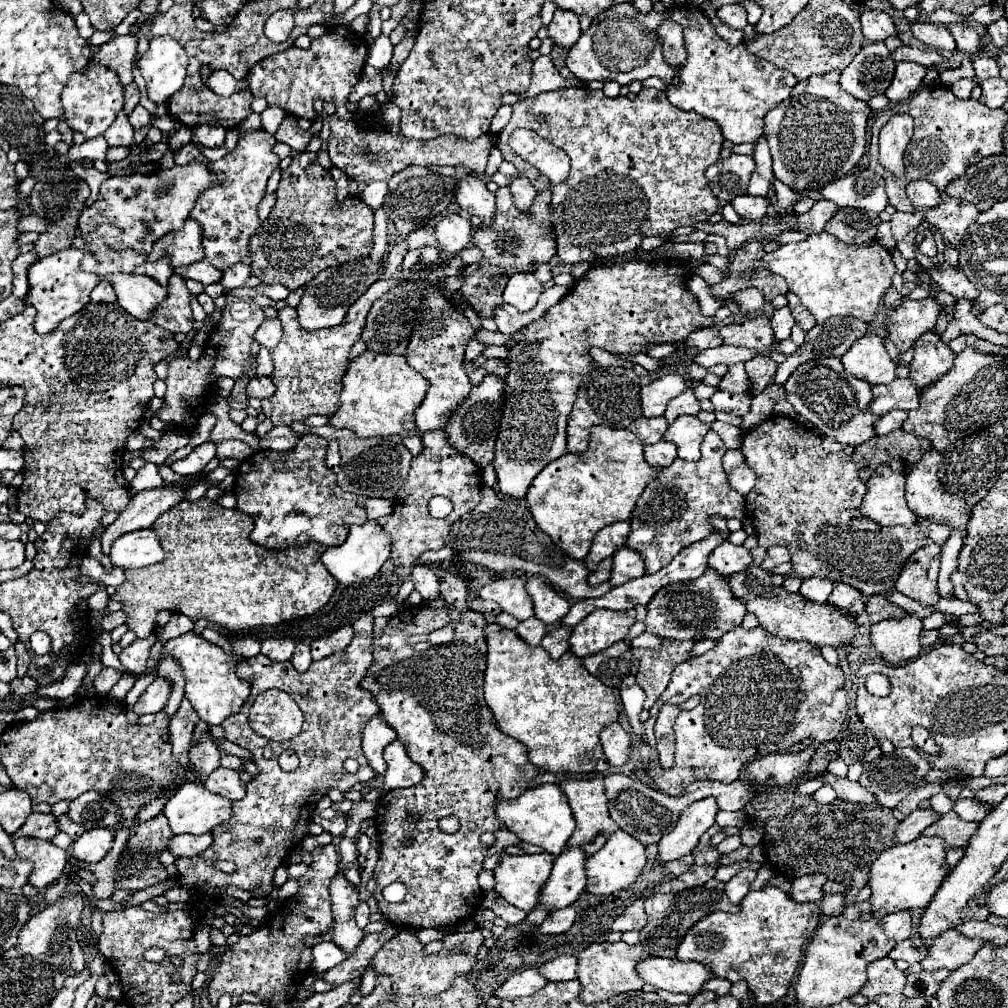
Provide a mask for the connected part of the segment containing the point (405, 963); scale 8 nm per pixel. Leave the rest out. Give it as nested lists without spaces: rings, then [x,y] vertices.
[[[476,928],[472,932],[454,932],[442,940],[444,948],[432,956],[424,956],[424,946],[418,942],[416,934],[410,930],[402,930],[384,944],[372,964],[376,966],[378,974],[388,974],[394,980],[394,992],[398,994],[422,994],[432,996],[446,990],[456,974],[468,974],[476,964],[476,952],[482,946],[482,930]]]

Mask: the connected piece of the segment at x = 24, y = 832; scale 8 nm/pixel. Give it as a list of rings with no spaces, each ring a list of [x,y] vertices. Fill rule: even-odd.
[[[32,812],[28,816],[28,820],[22,824],[22,828],[14,834],[14,838],[18,836],[34,836],[34,838],[42,838],[42,840],[52,840],[58,834],[58,822],[52,814],[36,814]]]

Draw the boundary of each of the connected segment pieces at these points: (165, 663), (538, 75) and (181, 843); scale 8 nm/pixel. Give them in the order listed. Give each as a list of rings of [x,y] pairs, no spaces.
[[[166,658],[166,660],[162,660],[162,662],[158,664],[156,676],[158,676],[158,678],[164,678],[164,680],[170,680],[170,684],[172,684],[170,700],[168,700],[168,704],[166,704],[166,708],[164,708],[164,714],[166,714],[168,718],[172,718],[174,712],[178,710],[178,704],[180,704],[182,698],[184,698],[184,676],[182,676],[182,668],[176,664],[176,660]]]
[[[540,56],[540,58],[534,60],[534,66],[532,66],[530,88],[526,92],[516,92],[516,94],[520,98],[532,98],[532,96],[538,96],[540,92],[556,90],[556,88],[566,88],[566,86],[572,86],[572,84],[576,84],[576,82],[566,82],[560,76],[560,72],[552,64],[550,56]]]
[[[178,834],[168,840],[168,852],[174,856],[198,856],[202,854],[208,846],[212,844],[212,834],[202,834],[202,836],[192,836],[192,834]]]

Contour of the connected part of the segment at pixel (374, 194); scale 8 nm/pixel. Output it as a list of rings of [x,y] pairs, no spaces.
[[[370,182],[370,186],[360,194],[362,202],[370,208],[380,208],[382,202],[384,202],[384,196],[386,196],[386,184],[384,182]]]

